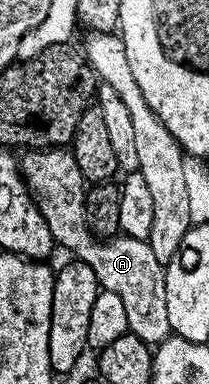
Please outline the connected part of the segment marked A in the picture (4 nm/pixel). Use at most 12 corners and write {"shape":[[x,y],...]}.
{"shape":[[65,148],[19,165],[54,243],[123,300],[129,333],[170,337],[165,268],[143,239],[96,237]]}

